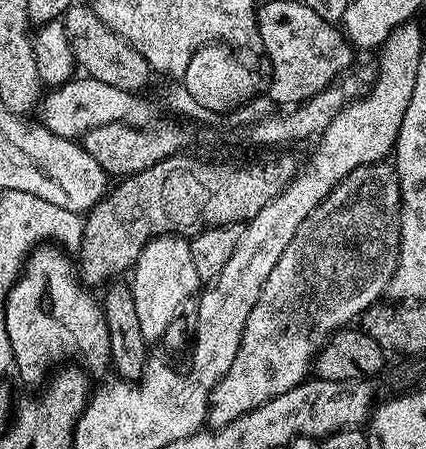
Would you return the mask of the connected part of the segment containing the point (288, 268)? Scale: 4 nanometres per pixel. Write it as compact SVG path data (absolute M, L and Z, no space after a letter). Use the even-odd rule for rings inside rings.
M389 162L360 165L356 169L352 169L352 173L348 173L348 177L341 179L334 186L327 199L308 216L304 221L304 225L300 225L300 229L296 229L296 237L292 237L288 249L284 249L280 261L276 261L276 269L272 269L272 273L268 273L268 281L264 281L264 289L260 293L256 305L252 305L252 313L248 313L248 321L244 325L240 349L236 349L236 357L232 361L228 373L224 373L224 377L220 377L220 381L212 389L208 412L208 423L211 428L217 429L228 425L232 421L236 421L236 417L240 417L249 411L255 411L260 405L272 401L272 397L280 397L280 393L288 393L288 389L292 389L298 383L303 382L311 374L312 364L318 356L319 349L329 341L330 336L336 331L343 330L347 325L353 324L350 323L353 319L355 322L363 311L373 307L386 295L386 286L390 284L390 278L398 264L398 250L402 244L402 230L400 229L401 204L402 194L398 185L398 172L394 170Z

